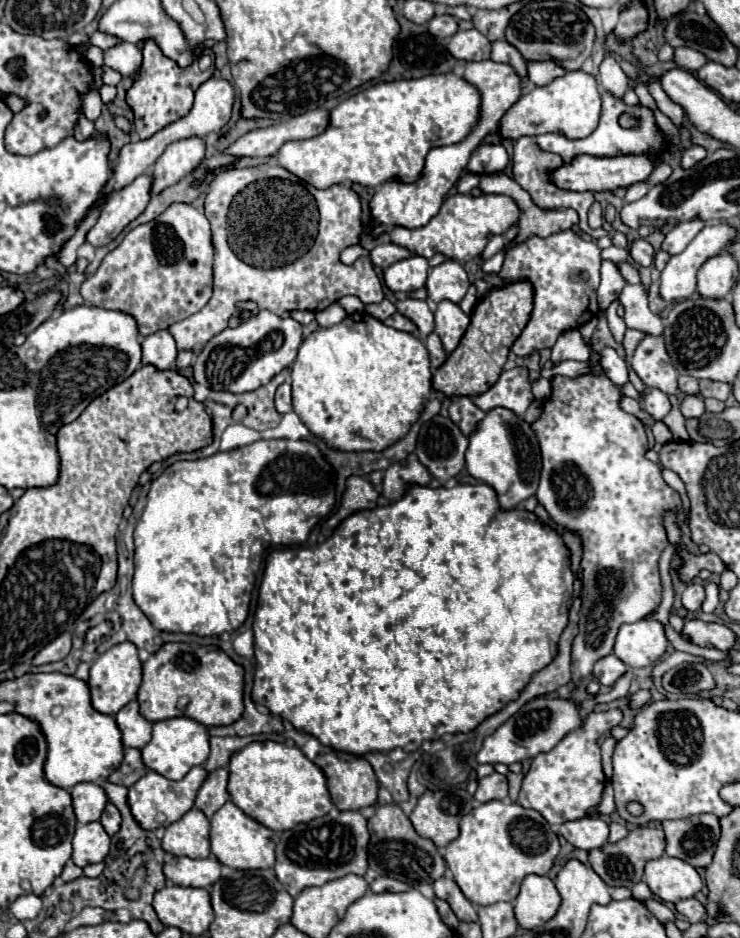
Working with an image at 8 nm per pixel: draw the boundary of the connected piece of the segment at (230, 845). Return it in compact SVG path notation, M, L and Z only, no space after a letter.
M226 802L220 810L214 812L210 820L210 844L212 854L220 858L224 866L236 868L236 870L256 870L256 868L270 868L274 866L274 848L278 842L278 834L262 824L258 824L254 818L244 814L234 802Z

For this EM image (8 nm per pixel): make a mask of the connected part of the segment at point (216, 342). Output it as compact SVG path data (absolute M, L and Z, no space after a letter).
M268 310L252 316L248 322L226 328L214 336L194 362L194 378L212 390L228 392L250 392L268 384L278 372L288 368L298 354L302 342L302 324L294 318L280 318Z

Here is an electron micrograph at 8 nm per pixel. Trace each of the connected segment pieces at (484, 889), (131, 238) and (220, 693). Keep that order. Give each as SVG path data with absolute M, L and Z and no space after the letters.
M490 800L486 804L480 804L478 808L474 808L470 814L466 814L460 820L460 836L446 846L444 860L446 860L448 868L452 870L452 876L454 876L456 884L460 886L460 890L464 892L464 896L472 904L488 906L488 904L494 904L500 900L512 902L518 896L518 888L520 888L520 882L524 880L524 876L548 874L558 852L560 852L558 836L556 836L556 832L552 832L552 826L544 820L544 816L540 812L522 808L516 802Z
M174 202L156 220L130 230L124 236L122 244L106 254L100 268L84 280L80 292L82 298L92 306L130 314L136 320L138 334L148 336L158 330L166 330L172 322L178 322L188 314L204 308L204 304L212 296L212 258L212 234L206 216L198 212L192 204Z
M170 642L144 662L144 678L138 690L140 714L150 722L186 716L204 726L226 726L242 716L242 688L242 666L218 646Z

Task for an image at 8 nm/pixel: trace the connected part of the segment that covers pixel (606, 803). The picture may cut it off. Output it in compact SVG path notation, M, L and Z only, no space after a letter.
M606 782L606 788L604 788L604 796L602 796L602 802L598 806L598 812L600 814L612 814L616 810L616 804L614 804L614 792L612 792L612 784Z

